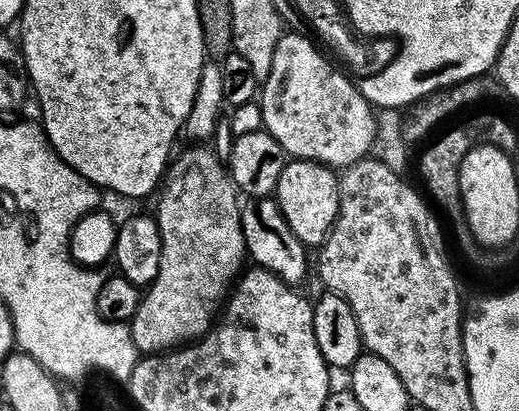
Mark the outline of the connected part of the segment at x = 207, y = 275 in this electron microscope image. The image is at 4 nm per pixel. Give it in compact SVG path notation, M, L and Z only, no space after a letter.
M193 147L172 160L160 188L161 200L157 203L155 218L161 238L159 273L144 292L135 317L128 324L133 344L138 352L152 357L168 353L182 345L200 340L214 326L219 315L217 302L230 294L235 280L242 274L241 262L246 262L247 252L241 228L242 208L237 207L239 192L229 177L229 172L205 147Z

